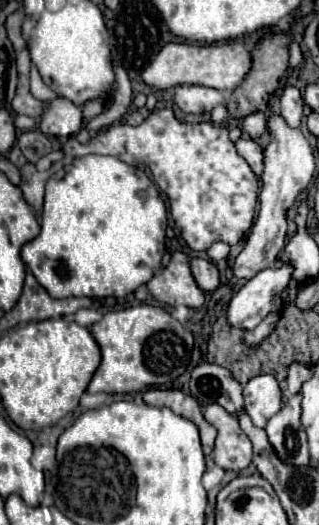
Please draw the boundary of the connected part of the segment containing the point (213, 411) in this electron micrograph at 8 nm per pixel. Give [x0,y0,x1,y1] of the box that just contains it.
[203,403,251,471]

